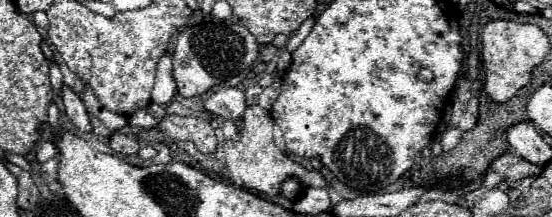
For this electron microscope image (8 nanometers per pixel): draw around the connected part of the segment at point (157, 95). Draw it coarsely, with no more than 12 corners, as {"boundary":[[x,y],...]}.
{"boundary":[[171,55],[157,63],[151,99],[165,105],[175,95]]}

